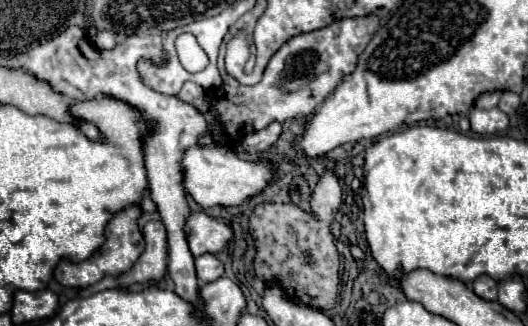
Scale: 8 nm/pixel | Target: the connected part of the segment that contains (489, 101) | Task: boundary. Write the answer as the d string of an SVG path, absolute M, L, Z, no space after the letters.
M488 91L488 93L482 93L478 99L476 99L476 107L478 109L492 109L498 105L498 99L500 99L502 91Z

